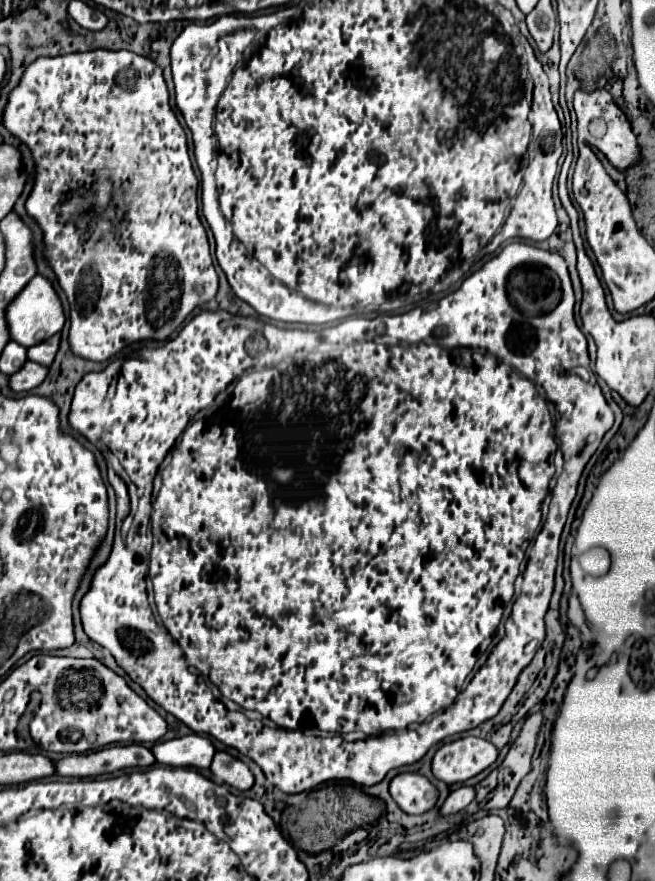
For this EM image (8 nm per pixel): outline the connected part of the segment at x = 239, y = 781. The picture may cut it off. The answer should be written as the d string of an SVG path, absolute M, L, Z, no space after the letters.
M217 752L211 762L211 772L219 783L229 784L237 790L249 790L253 786L251 770L227 752Z

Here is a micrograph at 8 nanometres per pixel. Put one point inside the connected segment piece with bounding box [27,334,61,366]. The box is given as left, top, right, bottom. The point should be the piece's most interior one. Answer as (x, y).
(43, 353)

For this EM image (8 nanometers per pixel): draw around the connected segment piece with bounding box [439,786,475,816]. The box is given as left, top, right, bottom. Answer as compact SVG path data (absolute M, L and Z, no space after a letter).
M461 786L459 790L453 790L447 800L443 802L443 806L439 808L441 816L449 816L449 814L457 814L459 810L463 810L471 800L475 798L475 790L471 786Z

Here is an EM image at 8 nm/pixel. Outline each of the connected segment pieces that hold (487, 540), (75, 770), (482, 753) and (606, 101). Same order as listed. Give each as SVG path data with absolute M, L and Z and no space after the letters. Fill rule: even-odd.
M513 242L513 244L507 244L507 246L505 246L505 248L503 248L503 250L501 250L501 252L499 252L499 254L497 254L497 256L495 256L495 258L491 258L491 260L489 260L489 262L487 262L487 264L485 264L485 266L481 266L481 268L479 268L479 270L477 270L477 272L475 272L475 274L471 274L471 276L469 276L469 278L467 278L467 280L463 280L463 284L461 284L461 286L459 286L459 290L455 290L455 292L451 292L451 294L449 294L449 296L443 296L443 298L441 298L441 300L437 300L437 302L435 302L435 306L433 306L433 308L419 308L419 306L415 306L415 308L413 308L413 310L409 310L409 312L405 312L405 313L403 313L403 314L393 314L393 315L391 315L391 314L381 314L381 315L376 315L376 311L369 311L369 310L363 310L363 312L359 312L359 314L353 314L353 316L345 316L345 318L341 318L341 320L335 320L335 322L329 322L329 324L319 324L319 326L317 326L317 324L291 324L291 322L281 322L281 321L279 321L279 322L278 322L278 323L276 323L276 324L275 324L275 323L271 323L271 322L270 322L270 321L269 321L269 322L259 322L259 320L257 320L257 318L253 318L253 316L235 316L235 314L229 314L229 312L225 312L225 310L217 310L217 312L199 312L199 314L197 314L197 316L195 316L195 318L193 318L193 320L191 320L191 322L189 322L189 324L187 324L187 326L185 326L185 328L183 328L183 330L181 330L181 332L179 332L179 334L177 334L177 338L173 338L173 340L169 340L169 342L167 342L167 344L165 344L165 346L163 346L163 348L156 348L156 347L150 347L150 346L144 346L144 347L142 347L142 348L141 348L141 349L139 349L139 352L134 352L134 353L132 353L132 355L131 355L131 356L128 356L128 357L127 357L127 358L124 358L124 359L123 359L123 360L113 360L113 362L109 362L109 366L107 366L107 368L105 368L105 370L103 370L103 372L89 372L89 374L85 374L85 376L83 376L83 378L81 378L81 382L79 382L79 384L77 384L77 388L75 388L75 394L73 394L73 402L71 402L71 410L69 410L69 416L67 416L67 420L69 420L69 426L71 426L71 428L73 428L73 430L77 430L77 432L79 432L79 434L81 434L81 436L85 436L85 438L87 438L87 440L89 440L89 442L91 442L91 444L95 444L95 446L97 446L97 448L99 448L99 450L101 450L101 452L103 452L103 450L105 450L105 448L107 448L107 450L109 450L109 452L113 452L113 454L114 454L114 455L113 455L113 461L115 461L115 462L117 462L117 460L118 460L118 461L119 461L119 463L120 463L120 464L121 464L121 466L123 466L123 468L125 468L125 471L119 471L119 474L118 474L118 472L117 472L117 471L114 471L114 469L113 469L113 467L112 467L112 465L107 465L107 477L108 477L108 481L109 481L109 482L111 482L111 486L112 486L112 487L113 487L113 490L114 490L114 491L115 491L115 495L116 495L116 523L122 523L122 522L123 522L123 520L124 520L124 519L125 519L125 518L126 518L126 517L127 517L127 516L128 516L128 515L129 515L129 513L130 513L130 510L131 510L131 508L130 508L130 495L129 495L129 488L128 488L128 485L129 485L129 484L132 484L132 483L133 483L133 484L135 484L135 488L137 488L137 508L135 508L135 512L133 512L133 522L131 522L131 528L129 528L129 530L127 530L127 538L125 538L125 540L123 540L123 541L114 541L114 543L113 543L113 547L112 547L112 550L111 550L111 554L109 554L109 558L107 558L107 562L105 562L105 564L103 564L103 566L101 566L101 568L97 568L97 572L95 572L95 574L93 574L93 582L91 582L91 586L89 586L89 590L87 590L87 594L85 594L85 596L83 596L83 598L81 598L81 604L79 604L79 610L81 610L81 620L82 620L82 625L83 625L83 630L85 630L85 634L87 634L87 635L88 635L88 636L89 636L89 638L91 638L91 640L93 640L93 642L97 642L97 644L101 644L101 646L103 646L103 648L107 648L107 650L109 650L109 652L111 652L111 654L113 654L113 658L115 658L115 660L117 660L117 664L119 664L119 666L121 666L121 668L123 668L123 670L125 670L125 672L127 672L127 674L129 674L129 678L131 678L131 680L133 680L133 682L137 682L137 684L139 684L139 686L141 686L141 688L143 688L143 690L145 690L145 692L147 692L147 696L149 696L149 698L151 698L151 700L153 700L153 702L155 702L155 704L159 704L159 706L161 706L161 708L165 708L165 710L167 710L167 712L169 712L169 714L173 714L173 716L175 716L175 718L179 718L179 720L181 720L181 722L185 722L185 724L187 724L187 726L189 726L189 728L191 728L191 730L193 730L193 732L197 732L197 734L209 734L209 736L213 736L213 738L217 738L217 740L219 740L219 742L223 742L223 744L227 744L227 746L233 746L233 748L237 748L237 750L239 750L239 752L241 752L241 754L245 754L245 756L249 756L249 758L251 758L251 760L253 760L253 762L255 762L255 764L259 764L259 768L261 768L261 770L263 770L263 772L265 772L265 776L267 776L267 780L269 780L269 782L271 782L271 784L273 784L273 786L277 786L277 788L279 788L279 790L283 790L283 792L287 792L287 794L297 794L297 792L305 792L305 790L313 790L313 789L315 789L315 788L317 788L317 787L318 787L318 786L319 786L319 785L320 785L320 784L321 784L321 783L322 783L322 784L323 784L323 783L326 783L326 782L327 782L327 780L330 780L330 781L335 781L335 780L351 780L351 782L355 782L355 784L359 784L359 786L371 786L371 784L377 784L377 782L379 782L379 780L383 780L383 776L385 776L385 774L387 774L387 772L389 772L389 770L393 770L393 768L399 768L399 766L405 766L405 764L413 764L413 762L417 762L417 760L419 760L419 758L421 758L421 756L425 756L425 752L427 752L427 750L429 750L429 748L431 748L431 746L433 746L433 744L437 744L437 742L441 742L441 740L443 740L443 738L447 738L447 736L451 736L451 734L455 734L455 730L461 730L461 726L447 726L447 722L445 722L445 718L443 718L443 714L447 714L447 718L451 718L451 722L467 722L467 718L471 718L471 722L479 722L479 724L481 724L481 722L485 722L485 720L489 720L489 718L493 718L493 716L495 716L495 714L497 714L497 712L499 712L499 708L501 708L501 704L503 704L503 702L505 702L505 698L507 698L507 696L509 696L509 692L511 692L511 688L513 688L513 686L515 686L515 682L517 682L517 676L519 676L519 672L521 672L521 670L523 670L523 668L525 668L525 666L527 666L527 664L529 664L529 662L531 662L531 658L533 658L533 654L535 654L535 650L537 650L537 648L539 648L539 646L541 646L541 642L543 642L543 638L545 638L545 636L546 636L546 631L545 631L545 622L544 622L544 617L545 617L545 614L546 614L546 612L547 612L547 610L548 610L548 608L549 608L549 603L550 603L550 599L551 599L551 596L552 596L552 593L553 593L553 590L554 590L554 584L555 584L555 572L556 572L556 567L557 567L557 560L558 560L558 556L559 556L559 542L560 542L560 536L561 536L561 533L562 533L562 531L563 531L563 528L564 528L564 526L565 526L565 523L566 523L566 520L567 520L567 512L569 512L569 506L571 506L571 502L573 502L573 498L575 498L575 492L577 492L577 482L579 482L579 478L581 478L581 472L583 472L583 468L585 468L585 464L587 464L587 460L589 460L589 452L585 452L585 444L587 444L587 438L589 438L589 436L591 436L591 434L595 434L595 438L603 438L603 434L605 434L605 432L607 432L607 430L609 430L609 428L611 428L611 426L613 426L613 412L611 412L611 408L609 408L609 406L607 406L607 402L605 402L605 396L603 396L603 392L601 392L601 388L599 388L599 384L597 384L597 382L595 382L595 376L593 376L593 372L591 372L591 368L589 368L589 354L587 354L587 340L585 340L585 336L583 336L583 332L581 332L581 330L579 330L579 327L578 327L578 326L577 326L577 324L575 324L575 318L573 318L573 304L575 304L575 298L573 298L573 286L572 286L572 282L571 282L571 280L569 280L569 272L567 272L567 264L565 264L565 260L563 260L563 256L559 256L559 254L553 254L553 252L547 252L547 250L541 250L541 248L535 248L535 246L529 246L529 244L523 244L523 242ZM527 262L535 262L535 264L543 264L543 266L549 266L549 268L563 268L563 270L557 270L557 272L559 272L559 274L557 274L557 276L559 276L559 280L561 280L561 290L563 290L563 298L561 298L561 302L559 302L559 304L557 304L557 306L555 306L555 308L553 308L553 310L551 310L551 312L547 312L547 314L541 314L541 316L533 316L533 318L529 318L529 316L527 316L527 318L519 318L519 308L517 308L517 306L515 306L515 304L513 304L513 302L511 302L511 300L509 300L509 294L507 294L507 280L509 280L509 274L511 274L511 272L513 272L513 270L515 270L515 268L517 268L517 266L521 266L521 264L527 264ZM385 342L407 342L407 344L411 344L411 346L407 346L407 344L395 344L395 346L389 346L389 344L385 344ZM529 380L539 380L539 386L541 386L541 388L543 388L543 390L545 390L545 396L547 396L547 400L551 400L551 402L553 402L553 404L555 404L555 416L557 416L557 422L555 422L555 432L557 432L557 438L559 438L559 440L561 440L561 452L563 452L563 456L565 456L565 466L563 466L563 472L561 472L561 476L559 476L559 478L557 478L557 486L555 486L555 488L553 488L553 490L551 490L551 504L549 504L549 512L548 512L548 515L547 515L547 518L546 518L546 520L545 520L545 522L544 522L544 523L543 523L543 526L542 526L542 529L541 529L541 531L540 531L540 532L539 532L539 533L538 533L538 536L536 536L536 538L535 538L535 540L534 540L534 542L533 542L533 543L532 543L532 544L531 544L531 540L533 540L533 536L535 536L535 530L537 530L537 526L539 526L539 522L541 522L541 502L543 502L543 500L545 500L545 496L547 496L547 494L549 494L549 480L551 480L551 476L553 476L553 472L555 472L555 466L553 466L553 454L555 454L555 436L553 436L553 422L551 422L551 416L549 416L549 408L547 408L547 402L545 402L545 398L541 398L541 396L539 396L539 392L537 392L537 388L535 388L535 384L533 384L533 382L529 382ZM223 390L225 390L225 394L223 394L223 396L225 396L225 398L223 398L223 400L221 400L221 398L217 398L217 396L219 396L219 394L221 394L221 392L223 392ZM307 394L313 394L313 396L315 396L315 394L319 394L319 402L309 402L309 398L307 398ZM197 412L203 412L203 416L199 416L199 418L197 418L197 420L195 420L195 422L193 422L193 424L191 424L191 426L187 426L187 422L189 422L189 420L191 420L191 418L193 418L193 416L197 416ZM181 432L183 432L183 438L181 438L181 442L179 442L179 444L175 444L175 440L177 440L177 438L179 438L179 434L181 434ZM173 444L175 444L175 446L177 446L177 448L173 448L173 458L171 458L171 464L169 464L169 466L167 466L167 468L165 468L165 470L163 470L163 472L161 472L161 478L163 478L163 486L161 486L161 490L159 490L159 494L157 494L157 498L155 498L155 504L153 504L153 550L151 550L151 538L149 538L149 534L147 534L147 524L149 524L149 516L151 516L151 484L153 484L153 478L155 478L155 474L157 474L157 470L159 470L159 466L161 466L161 462L163 462L163 458L165 458L165 456L167 456L167 452L169 452L169 450L171 450L171 446L173 446ZM525 550L527 550L527 551L526 551L526 555L527 555L527 564L526 564L526 568L525 568L525 570L524 570L524 573L523 573L523 579L524 579L524 581L523 581L523 583L522 583L522 587L521 587L521 589L522 589L522 590L521 590L521 596L519 596L519 598L517 598L517 600L515 600L515 602L513 602L513 608L511 608L511 614L509 614L509 618L507 618L507 622L505 622L505 636L503 636L503 640L501 640L501 642L499 642L499 644L497 644L497 646L495 646L495 648L493 648L493 652L491 652L491 654L489 654L489 658L487 658L487 662L485 662L485 664L483 664L483 666L481 666L481 668L479 668L479 670L477 670L477 672L475 672L475 676L473 676L473 678L471 678L471 682L469 682L469 684L467 684L467 688L465 688L465 690L463 690L463 692L461 692L461 694L459 694L459 690L461 690L461 684L463 684L463 682L465 682L465 678L467 678L467 674L469 674L469 672L471 672L471 670L473 670L473 666L475 666L475 660L477 660L477 656L479 656L479 654L481 654L481 652L483 652L483 650L485 650L485 648L487 648L487 646L489 646L489 644L491 644L491 640L493 640L493 634L495 634L495 630L497 630L497 624L499 624L499 620L501 620L501 616L503 616L503 610L505 610L505 606L507 606L507 604L509 604L509 600L511 600L511 598L513 598L513 582L515 582L515 578L517 578L517 574L519 574L519 564L521 564L521 560L523 560L523 556L525 556ZM147 572L149 572L149 578L151 578L151 582L153 582L153 584L155 584L155 602L157 602L157 610L159 610L159 616L161 616L161 620L163 620L163 624L165 624L165 628L167 628L167 630L169 630L169 632L171 632L171 634L169 634L169 632L167 632L167 630L165 630L165 628L161 628L161 626L159 626L159 624L157 624L157 620L155 620L155 616L153 616L153 612L151 612L151 606L149 606L149 600L147 600L147 588L145 588L145 580L147 580ZM315 640L323 640L323 644L321 644L321 646L317 646L317 648L307 648L307 644L309 644L309 642L311 642L311 644L313 644L313 642L315 642ZM187 662L189 662L189 664L191 664L191 666L195 666L195 668L197 668L197 670L199 670L199 672L201 672L201 674L203 674L203 676L205 676L205 678L211 678L211 682L213 682L213 684L217 684L217 688L219 688L219 690L221 690L221 694L223 694L223 696L225 696L225 698L229 698L229 700L235 700L235 702L237 702L237 704L239 704L239 706L243 706L243 708L247 708L247 710L257 710L257 712L261 712L261 714L263 714L263 716L267 716L267 718L271 718L271 720L273 720L273 722L275 722L275 724L277 724L277 726L287 726L287 728L291 728L291 730L287 730L287 728L277 728L277 726L275 726L275 728L269 728L269 726L265 726L265 724L263 724L263 722L261 722L261 720L249 720L249 718L247 718L247 716L245 716L245 714L243 714L243 712L239 712L239 710L229 710L229 708L227 708L227 706L225 706L225 704L223 704L223 700L219 700L219 698L217 698L217 696L213 696L213 692L211 692L211 688L209 688L209 684L207 684L207 682L203 682L203 678L199 678L199 674L195 674L195 670L191 670L191 666L187 666ZM307 726L317 726L317 728L319 728L319 730L325 730L325 732L353 732L353 730L361 730L361 732L365 732L365 734L367 734L367 736L377 736L377 734L379 734L379 738L365 738L365 740L355 740L355 742L347 742L347 740L343 740L343 738L341 738L341 736L307 736L307 734L305 734L305 732L301 732L301 730L295 730L295 728L307 728Z
M127 744L127 746L109 746L99 752L81 756L65 756L53 764L59 776L89 778L131 766L151 766L153 762L155 758L149 748L141 744Z
M465 736L443 744L435 752L431 768L435 778L443 780L445 784L465 782L489 768L497 760L497 754L499 750L491 742L475 736Z
M579 90L573 100L575 114L577 116L578 148L579 150L592 150L592 145L599 148L613 166L625 170L639 158L639 146L635 142L635 136L631 132L629 120L625 114L617 108L611 94L607 90L595 90L595 92L583 92Z

